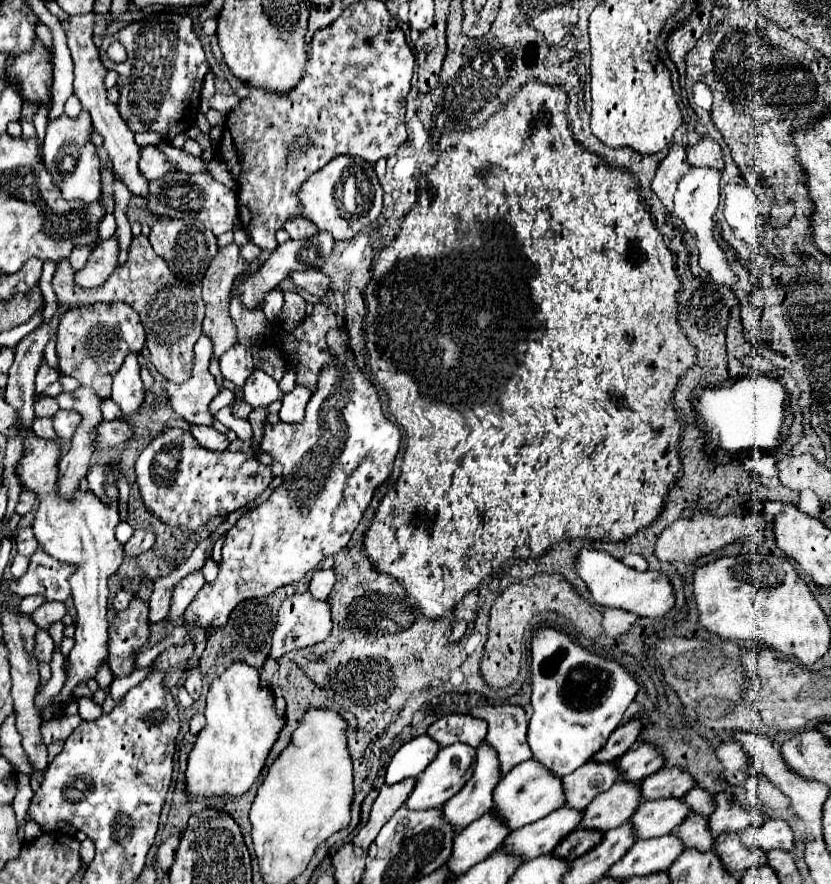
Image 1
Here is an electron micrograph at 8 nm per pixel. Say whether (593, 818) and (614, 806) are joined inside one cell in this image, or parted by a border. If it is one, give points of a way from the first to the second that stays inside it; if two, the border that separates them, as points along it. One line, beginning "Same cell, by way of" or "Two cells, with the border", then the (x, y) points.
Same cell, by way of (598, 822)

